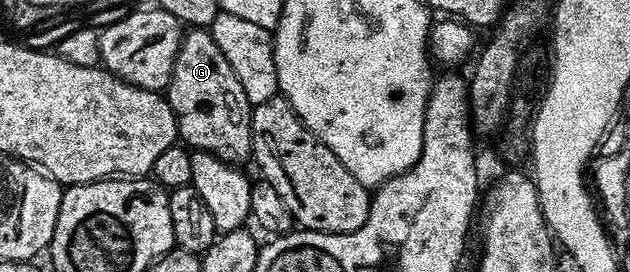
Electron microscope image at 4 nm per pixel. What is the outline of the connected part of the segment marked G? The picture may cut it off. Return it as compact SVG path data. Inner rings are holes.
M192 26L183 33L166 99L176 115L179 139L189 149L208 152L233 166L239 165L239 160L247 161L251 157L253 105L247 100L226 55L203 27Z

